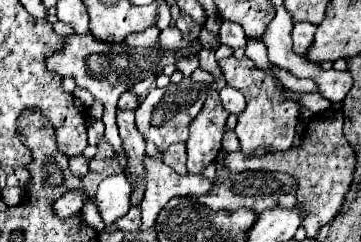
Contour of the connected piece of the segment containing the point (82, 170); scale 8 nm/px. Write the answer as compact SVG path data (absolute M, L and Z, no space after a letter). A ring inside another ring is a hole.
M74 156L74 158L70 158L70 170L72 170L74 176L84 178L84 176L90 172L90 170L88 170L88 158L84 158L84 156Z

